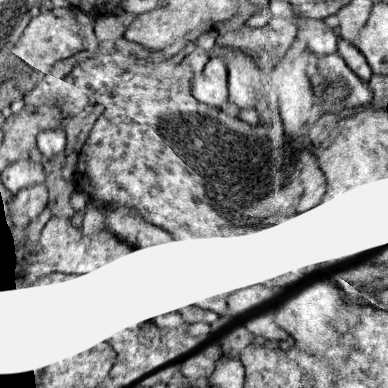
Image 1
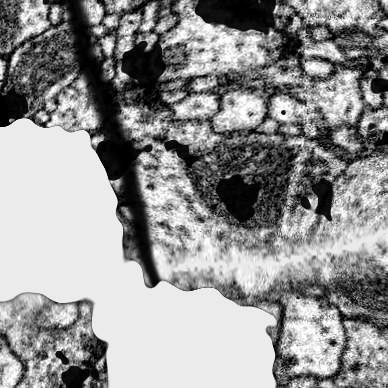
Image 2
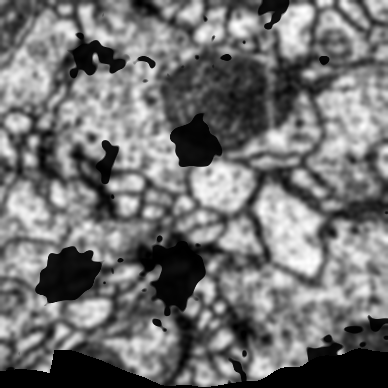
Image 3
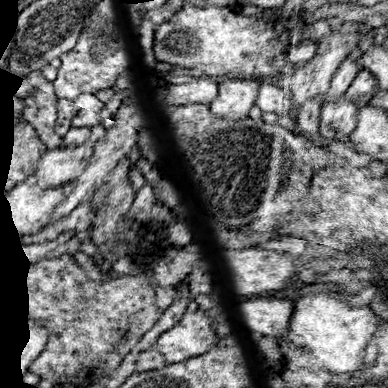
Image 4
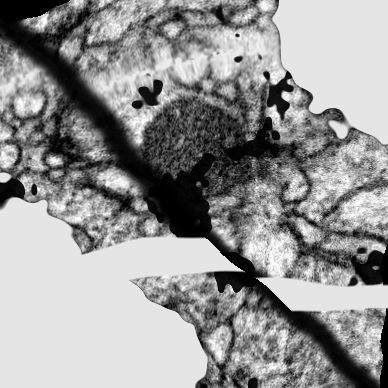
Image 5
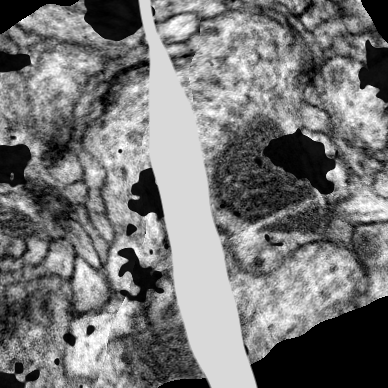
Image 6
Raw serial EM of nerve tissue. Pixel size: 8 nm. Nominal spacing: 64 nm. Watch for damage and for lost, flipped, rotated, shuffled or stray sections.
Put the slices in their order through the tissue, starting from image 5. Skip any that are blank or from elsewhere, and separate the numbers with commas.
5, 1, 3, 6, 2, 4

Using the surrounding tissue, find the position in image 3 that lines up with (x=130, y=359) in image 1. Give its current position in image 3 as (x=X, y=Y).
(x=86, y=236)

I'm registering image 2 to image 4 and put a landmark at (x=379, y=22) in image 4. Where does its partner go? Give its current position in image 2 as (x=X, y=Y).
(x=385, y=49)

